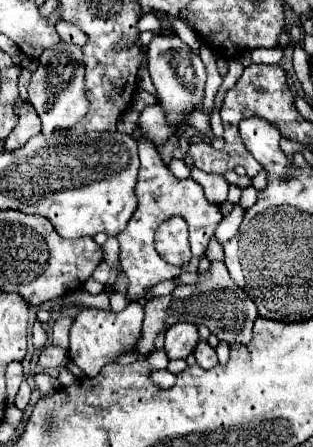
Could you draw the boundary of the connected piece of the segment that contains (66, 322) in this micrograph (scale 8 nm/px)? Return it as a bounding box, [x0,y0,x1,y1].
[52,317,72,349]

